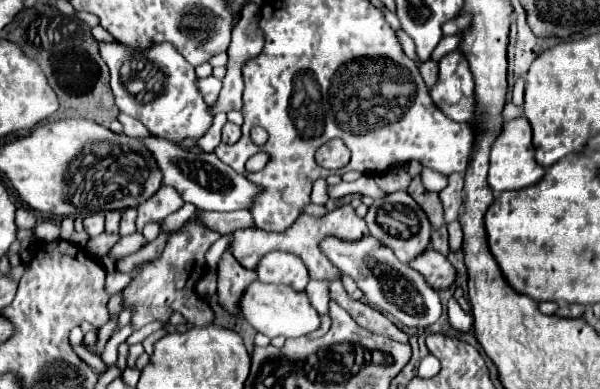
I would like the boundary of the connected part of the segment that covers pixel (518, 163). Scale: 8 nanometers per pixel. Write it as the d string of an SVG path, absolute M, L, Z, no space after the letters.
M525 116L509 120L503 124L501 134L491 144L491 168L489 168L489 188L499 194L505 190L523 190L531 184L537 184L545 174L545 168L539 166L533 158L533 144L531 144L531 126Z

